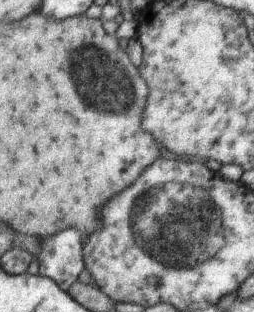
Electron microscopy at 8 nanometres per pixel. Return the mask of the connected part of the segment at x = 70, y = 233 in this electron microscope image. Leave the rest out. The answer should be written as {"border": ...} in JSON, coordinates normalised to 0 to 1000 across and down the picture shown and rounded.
{"border":[[[256,737],[177,769],[161,814],[146,817],[154,881],[205,891],[236,920],[272,929],[339,859],[335,769],[311,737]]]}

